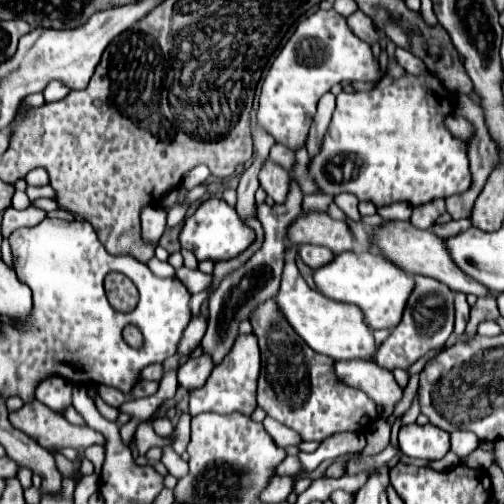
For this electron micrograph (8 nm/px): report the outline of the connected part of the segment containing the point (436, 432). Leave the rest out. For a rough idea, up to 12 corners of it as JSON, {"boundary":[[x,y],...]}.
{"boundary":[[434,424],[402,426],[406,456],[440,460],[450,434]]}

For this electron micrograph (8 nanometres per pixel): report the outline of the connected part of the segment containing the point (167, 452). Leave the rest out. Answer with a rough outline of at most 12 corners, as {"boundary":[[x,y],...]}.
{"boundary":[[164,448],[162,462],[176,478],[188,472],[184,462],[172,448]]}

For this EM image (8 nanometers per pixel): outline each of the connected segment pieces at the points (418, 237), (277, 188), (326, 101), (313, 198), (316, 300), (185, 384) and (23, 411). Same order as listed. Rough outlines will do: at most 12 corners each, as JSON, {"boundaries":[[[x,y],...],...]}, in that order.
{"boundaries":[[[410,222],[376,228],[380,254],[454,292],[498,298],[454,264],[446,240]],[[266,160],[260,188],[278,204],[290,190],[290,174]],[[334,94],[318,102],[306,138],[310,156],[320,150],[320,142],[334,114]],[[322,192],[304,194],[302,214],[326,212],[334,202]],[[285,254],[276,306],[332,360],[372,360],[376,344],[354,304],[326,300]],[[206,354],[178,370],[178,386],[188,392],[206,384],[212,360]],[[38,400],[10,424],[40,446],[88,448],[106,438]]]}

